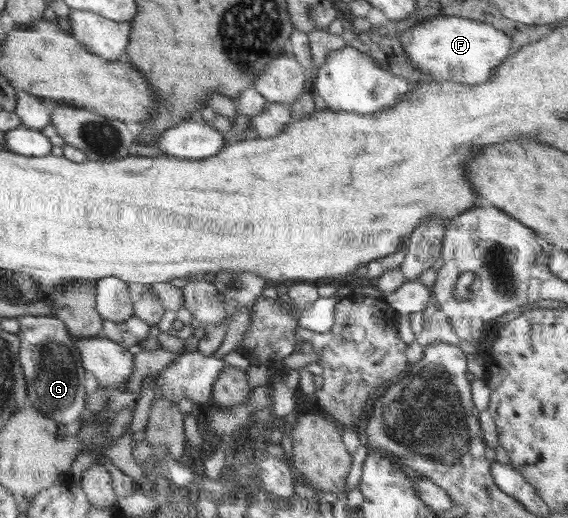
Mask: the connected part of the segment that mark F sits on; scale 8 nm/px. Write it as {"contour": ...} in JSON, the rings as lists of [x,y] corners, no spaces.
{"contour":[[[440,16],[420,21],[411,30],[411,41],[403,45],[406,58],[417,69],[435,79],[476,85],[487,81],[495,67],[513,55],[513,42],[490,23],[463,17]]]}

